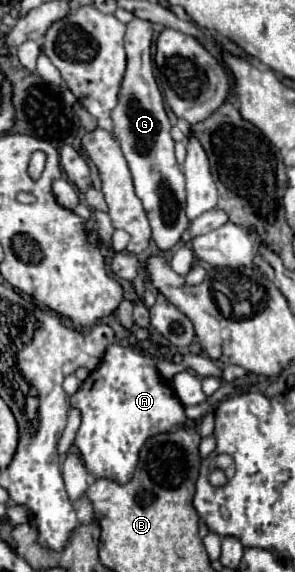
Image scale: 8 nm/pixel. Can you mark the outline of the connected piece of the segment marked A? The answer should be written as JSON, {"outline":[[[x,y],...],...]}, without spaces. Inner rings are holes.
{"outline":[[[119,343],[107,347],[97,369],[89,373],[69,401],[71,407],[81,409],[83,421],[75,437],[75,447],[79,449],[89,475],[95,479],[111,479],[121,485],[131,481],[139,451],[149,437],[179,427],[195,427],[195,421],[185,415],[183,403],[171,385],[159,375],[155,361],[141,351]]]}

